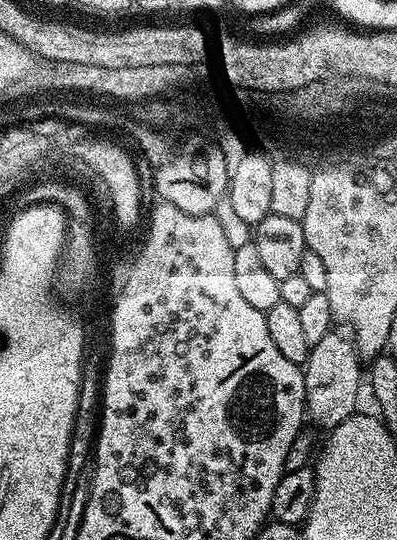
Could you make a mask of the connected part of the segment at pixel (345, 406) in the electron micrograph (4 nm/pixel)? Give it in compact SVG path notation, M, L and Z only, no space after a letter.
M332 329L322 340L316 341L308 353L302 376L306 394L304 415L309 422L311 419L318 427L332 429L359 410L358 394L364 391L364 363L349 334Z

